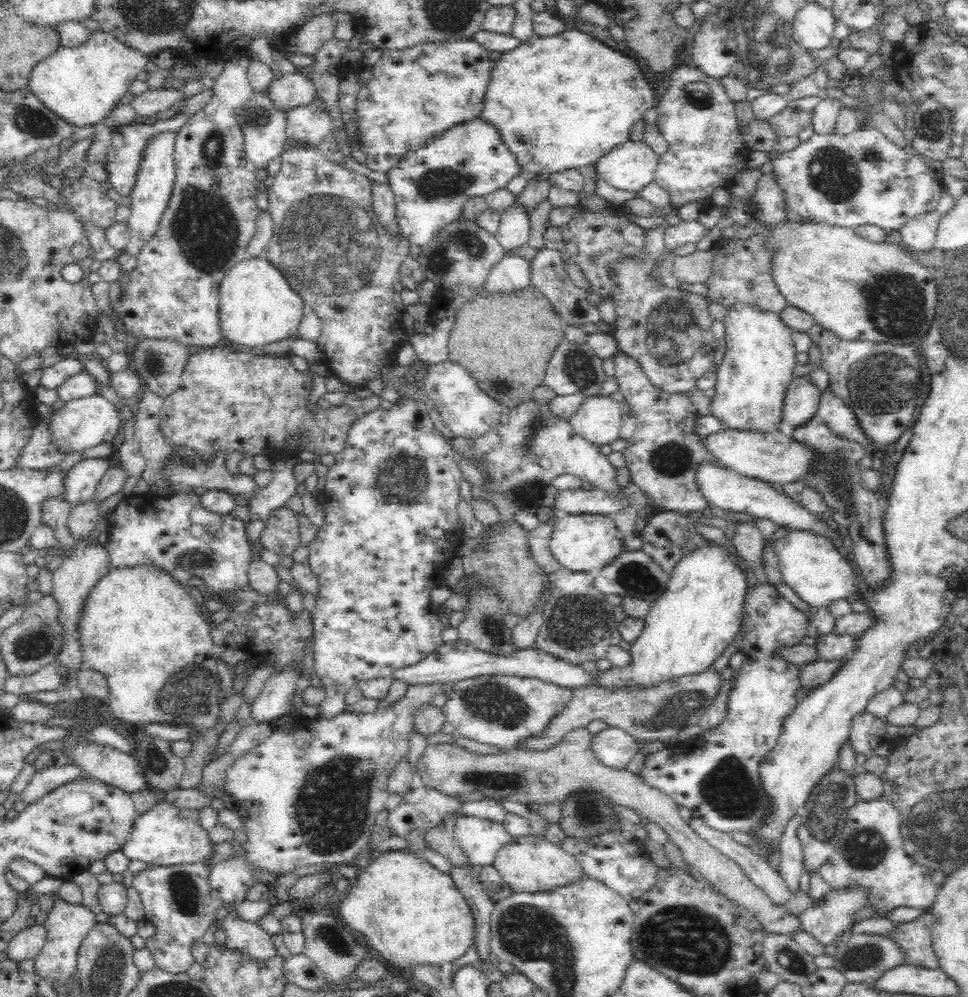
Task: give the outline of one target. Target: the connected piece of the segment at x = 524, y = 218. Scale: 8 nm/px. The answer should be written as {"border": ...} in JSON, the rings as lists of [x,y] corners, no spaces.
{"border":[[[514,202],[500,213],[499,230],[494,235],[504,250],[510,254],[511,250],[516,250],[529,242],[530,232],[529,210],[526,205]]]}

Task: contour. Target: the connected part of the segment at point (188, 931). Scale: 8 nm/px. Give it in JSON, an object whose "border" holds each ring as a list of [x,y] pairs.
{"border":[[[229,842],[217,844],[210,860],[196,864],[174,866],[152,865],[133,876],[133,887],[139,893],[144,908],[144,918],[156,926],[156,934],[145,940],[156,966],[169,973],[187,972],[194,963],[190,943],[202,937],[216,919],[216,910],[222,902],[212,898],[207,885],[207,874],[212,865],[233,855]]]}

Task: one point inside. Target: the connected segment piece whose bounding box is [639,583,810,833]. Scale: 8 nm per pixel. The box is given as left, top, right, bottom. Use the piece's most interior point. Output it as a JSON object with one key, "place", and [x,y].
{"place":[715,775]}

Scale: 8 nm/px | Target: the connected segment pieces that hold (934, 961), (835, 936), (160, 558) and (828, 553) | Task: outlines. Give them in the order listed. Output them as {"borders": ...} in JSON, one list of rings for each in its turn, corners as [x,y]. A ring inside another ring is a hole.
{"borders":[[[[926,912],[914,920],[898,923],[890,937],[900,943],[908,955],[910,965],[927,969],[939,968],[939,960],[932,946],[934,917]]],[[[860,889],[846,890],[845,893],[828,892],[822,904],[810,906],[799,917],[802,930],[811,934],[822,944],[836,943],[855,922],[854,914],[866,906],[865,893]]],[[[187,490],[182,493],[176,494],[176,496],[158,496],[157,498],[142,498],[142,496],[136,496],[136,499],[132,501],[131,497],[123,497],[119,504],[116,506],[115,510],[111,514],[111,534],[106,545],[109,554],[111,555],[111,567],[122,568],[124,566],[136,566],[139,563],[153,563],[155,566],[166,570],[175,580],[178,580],[183,586],[186,586],[186,582],[192,577],[200,577],[206,582],[208,593],[212,596],[222,596],[223,594],[228,594],[234,590],[238,590],[239,587],[244,586],[244,584],[249,583],[249,578],[247,576],[248,566],[254,556],[257,554],[258,544],[253,544],[248,540],[248,534],[246,534],[246,521],[241,518],[236,518],[229,514],[218,514],[213,510],[208,510],[204,505],[202,505],[202,499],[200,496],[193,492],[192,490]]],[[[789,530],[788,533],[774,542],[774,552],[779,560],[779,568],[783,577],[784,583],[796,592],[796,595],[810,605],[812,608],[820,608],[822,606],[827,606],[830,602],[834,600],[839,600],[842,598],[848,598],[850,596],[857,596],[860,583],[857,578],[856,573],[850,566],[850,562],[845,556],[840,554],[840,552],[832,545],[832,542],[823,536],[818,536],[813,532],[806,530]]]]}

